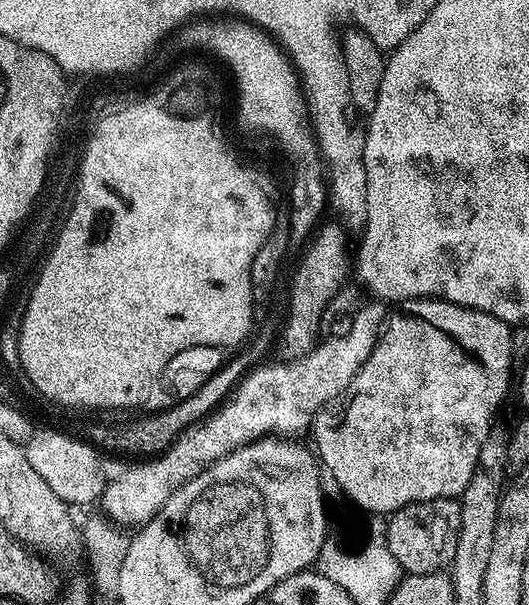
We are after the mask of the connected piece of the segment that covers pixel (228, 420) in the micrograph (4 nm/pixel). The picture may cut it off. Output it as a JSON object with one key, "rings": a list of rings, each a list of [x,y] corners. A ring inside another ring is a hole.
{"rings":[[[367,301],[363,308],[351,319],[351,324],[347,327],[344,335],[339,335],[336,339],[324,338],[316,342],[315,346],[301,356],[300,359],[290,361],[274,361],[268,367],[264,365],[256,366],[247,372],[239,380],[234,388],[233,394],[218,409],[211,412],[202,421],[188,427],[165,451],[158,457],[148,458],[148,463],[139,461],[132,471],[123,471],[115,480],[108,482],[103,488],[101,504],[105,510],[106,518],[119,525],[125,523],[135,523],[142,525],[148,523],[156,513],[165,505],[165,501],[183,483],[189,482],[200,469],[208,467],[210,463],[215,463],[221,457],[228,455],[230,451],[235,451],[239,447],[252,443],[254,439],[261,439],[265,435],[278,435],[280,437],[299,437],[302,431],[312,426],[315,421],[315,414],[331,404],[339,394],[346,389],[349,381],[365,365],[369,353],[373,353],[375,344],[378,343],[383,324],[389,314],[388,308],[379,301]]]}

